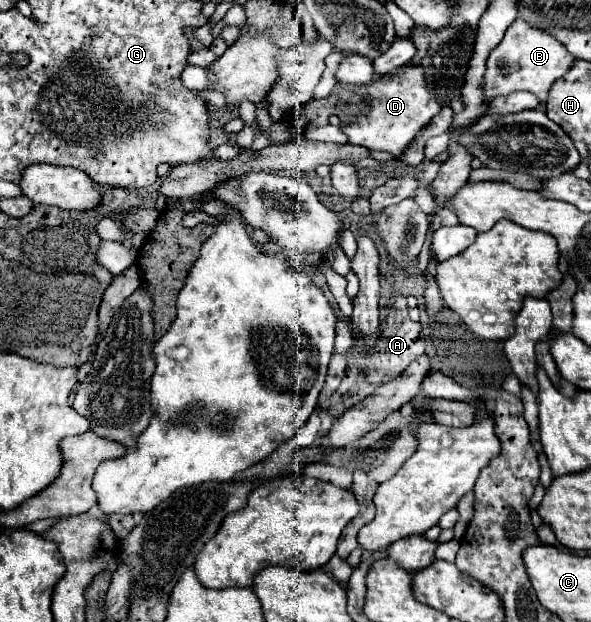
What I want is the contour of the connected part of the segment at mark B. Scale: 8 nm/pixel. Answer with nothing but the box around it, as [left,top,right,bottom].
[485,18,575,102]

